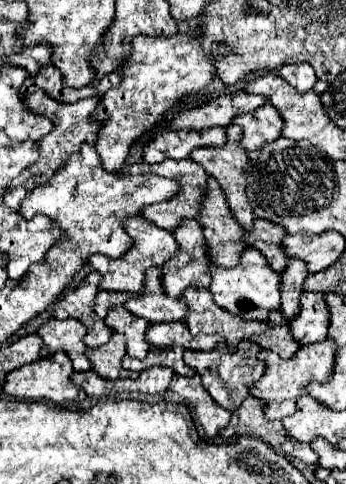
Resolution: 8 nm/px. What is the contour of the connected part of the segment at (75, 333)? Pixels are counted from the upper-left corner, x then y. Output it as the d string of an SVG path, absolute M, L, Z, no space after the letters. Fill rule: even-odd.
M48 319L36 333L42 337L48 355L56 351L64 351L70 357L74 371L90 371L92 363L84 355L86 345L82 337L86 335L86 327L82 323L74 319L66 319L66 321Z

